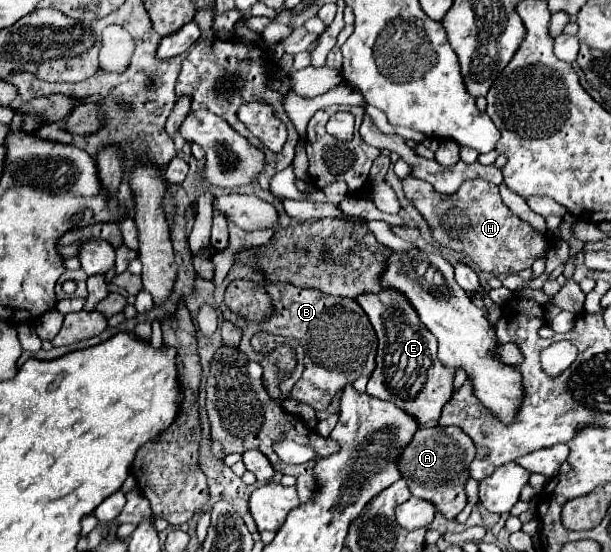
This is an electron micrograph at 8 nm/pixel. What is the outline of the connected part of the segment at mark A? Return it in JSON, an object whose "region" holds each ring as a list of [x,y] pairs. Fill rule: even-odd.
{"region":[[[451,425],[451,427],[421,427],[413,441],[407,445],[407,451],[403,451],[399,459],[399,469],[403,477],[409,483],[411,495],[431,501],[439,513],[443,513],[447,519],[455,519],[463,507],[467,505],[467,493],[465,493],[465,481],[469,479],[469,465],[475,459],[475,445],[471,443],[471,437]]]}

